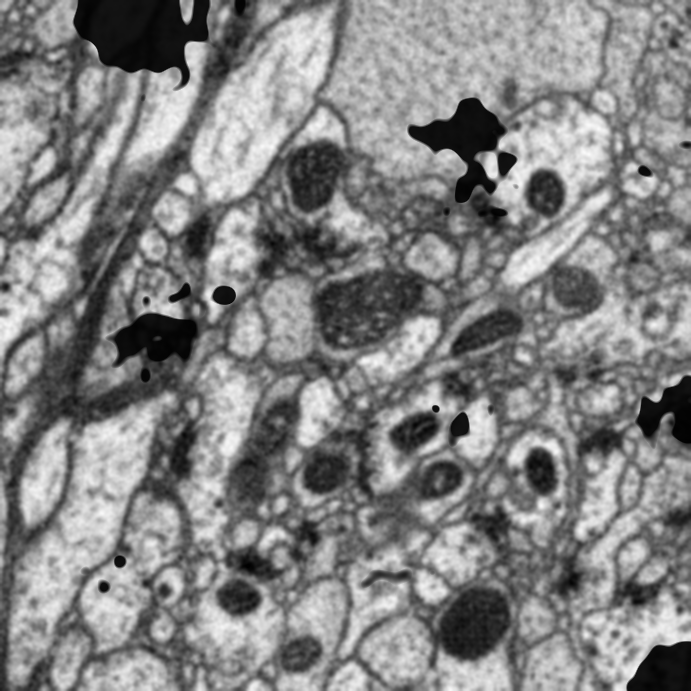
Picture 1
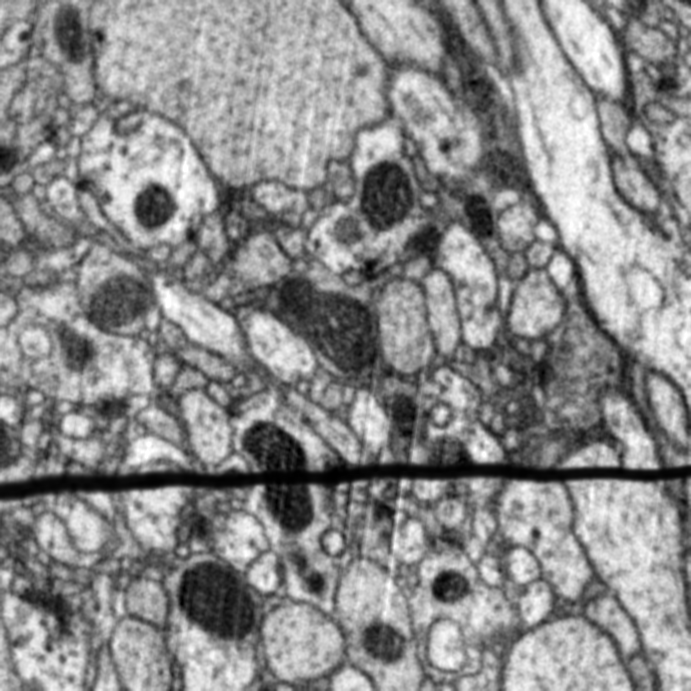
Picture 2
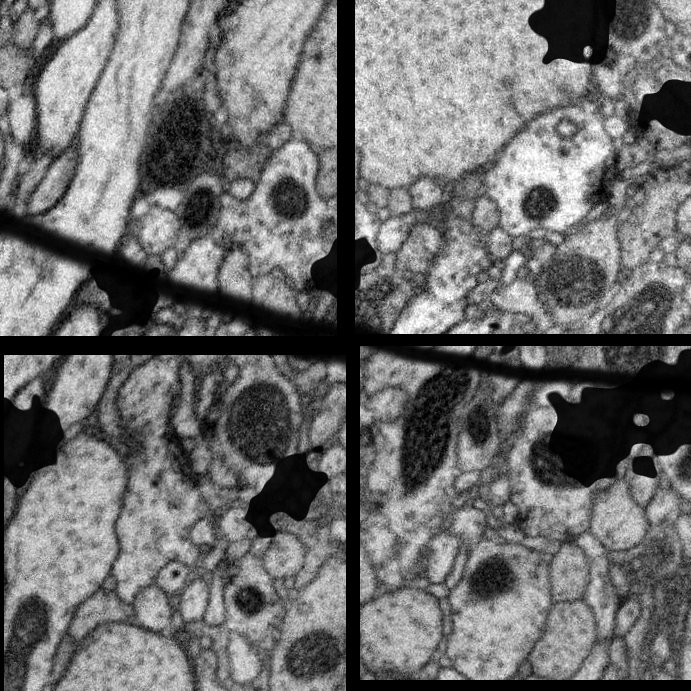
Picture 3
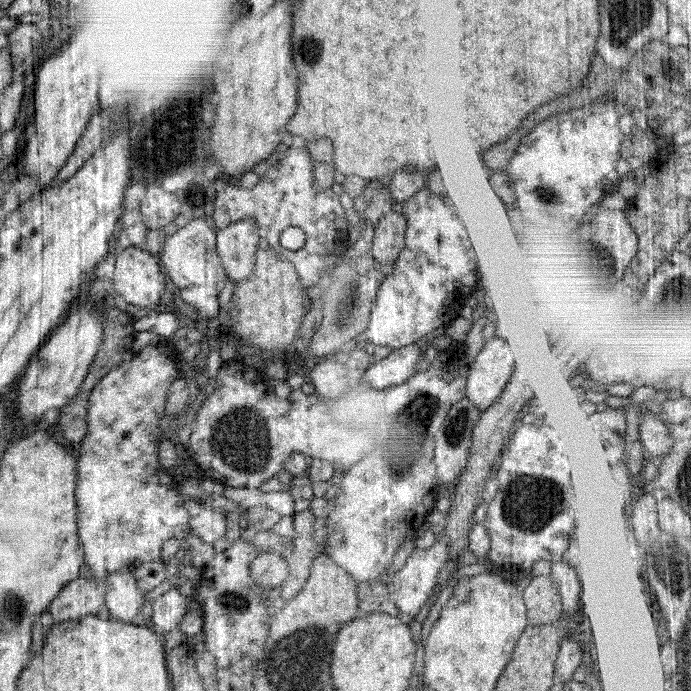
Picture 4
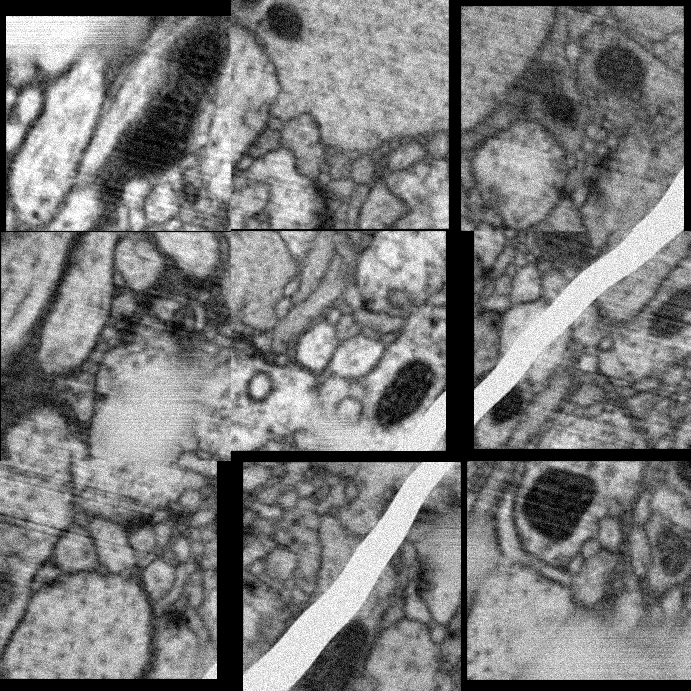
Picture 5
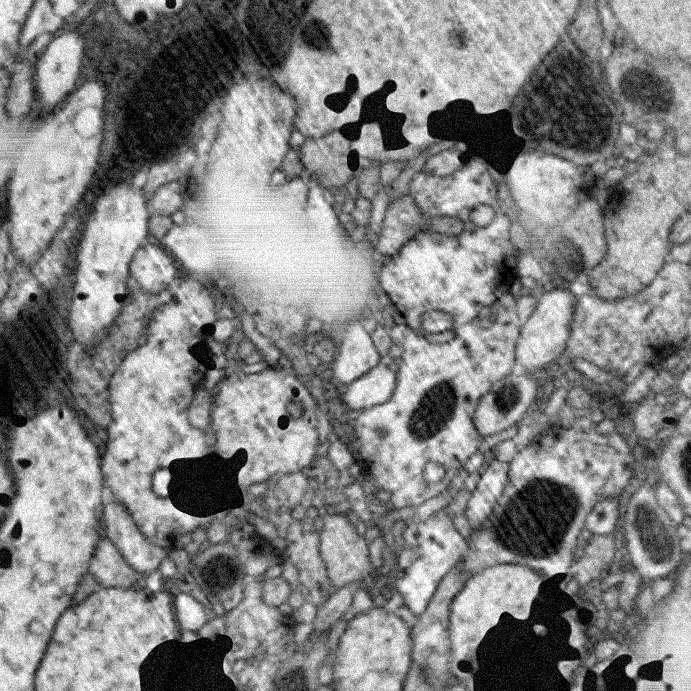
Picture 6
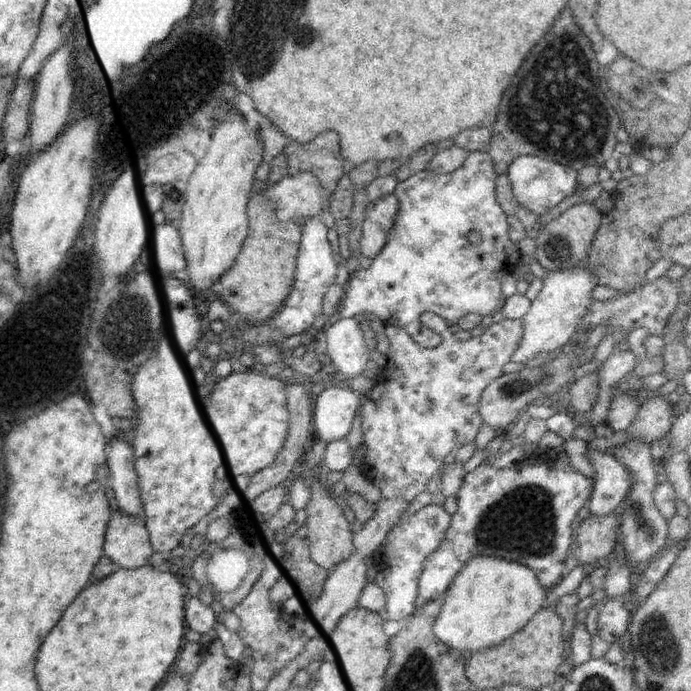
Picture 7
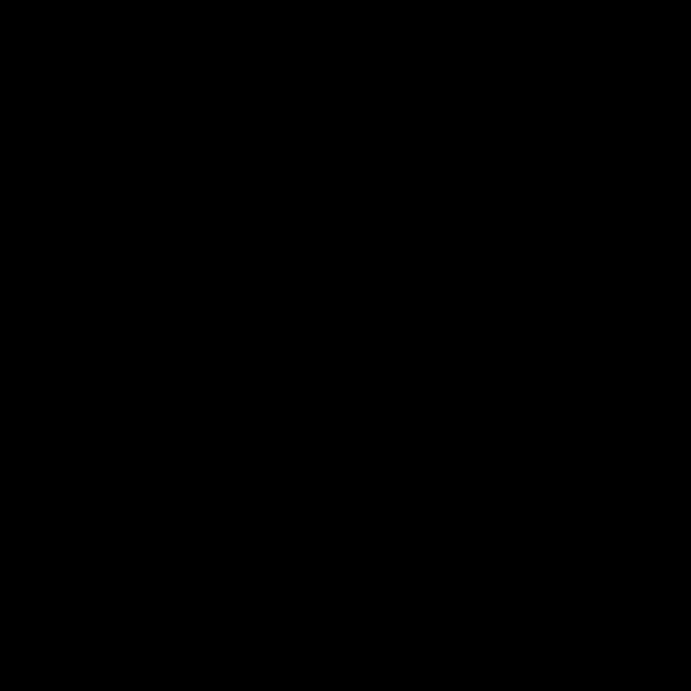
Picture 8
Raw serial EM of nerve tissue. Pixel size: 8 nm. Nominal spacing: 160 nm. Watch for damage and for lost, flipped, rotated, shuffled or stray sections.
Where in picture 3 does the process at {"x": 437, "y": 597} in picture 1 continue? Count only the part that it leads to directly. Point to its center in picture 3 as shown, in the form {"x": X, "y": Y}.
{"x": 443, "y": 549}

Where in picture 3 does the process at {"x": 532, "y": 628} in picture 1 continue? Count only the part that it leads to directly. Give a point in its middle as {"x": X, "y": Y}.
{"x": 570, "y": 571}

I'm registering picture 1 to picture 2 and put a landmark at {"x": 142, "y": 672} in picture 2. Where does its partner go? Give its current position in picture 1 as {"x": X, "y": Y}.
{"x": 548, "y": 681}

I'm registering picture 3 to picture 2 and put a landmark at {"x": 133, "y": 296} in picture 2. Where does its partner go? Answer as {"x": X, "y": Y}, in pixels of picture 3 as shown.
{"x": 563, "y": 283}

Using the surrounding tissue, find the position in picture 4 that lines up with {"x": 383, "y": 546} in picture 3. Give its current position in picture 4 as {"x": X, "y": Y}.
{"x": 358, "y": 574}

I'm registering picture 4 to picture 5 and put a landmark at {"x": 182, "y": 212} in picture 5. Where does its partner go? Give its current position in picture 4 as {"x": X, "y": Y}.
{"x": 179, "y": 212}

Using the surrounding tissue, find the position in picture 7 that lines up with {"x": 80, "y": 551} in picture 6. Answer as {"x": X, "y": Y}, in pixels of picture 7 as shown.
{"x": 91, "y": 547}

